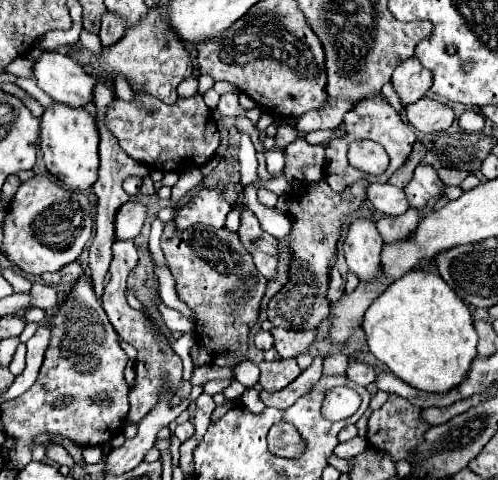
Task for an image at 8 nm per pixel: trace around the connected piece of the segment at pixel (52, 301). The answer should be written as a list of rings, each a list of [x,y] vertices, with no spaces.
[[[33,282],[31,292],[35,292],[31,306],[39,306],[43,310],[55,310],[59,306],[59,298],[57,298],[57,290],[53,286],[41,284],[41,282]]]

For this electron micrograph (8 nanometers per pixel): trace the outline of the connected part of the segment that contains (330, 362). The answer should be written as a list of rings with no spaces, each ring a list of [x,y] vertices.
[[[331,354],[323,362],[323,374],[325,376],[345,376],[347,370],[347,356],[345,354]]]

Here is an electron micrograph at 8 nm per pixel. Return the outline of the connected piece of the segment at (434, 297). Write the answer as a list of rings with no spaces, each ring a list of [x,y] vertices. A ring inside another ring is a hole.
[[[409,270],[403,274],[367,308],[363,330],[375,358],[423,392],[447,392],[461,382],[477,356],[471,312],[437,272]]]

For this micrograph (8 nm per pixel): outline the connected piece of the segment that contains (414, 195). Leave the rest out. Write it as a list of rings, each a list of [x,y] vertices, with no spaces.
[[[419,164],[413,172],[411,182],[403,188],[409,206],[413,208],[423,208],[427,204],[429,198],[437,198],[437,196],[447,196],[449,200],[459,198],[463,194],[463,190],[459,186],[455,188],[445,188],[437,176],[437,172],[429,166],[429,164]]]

